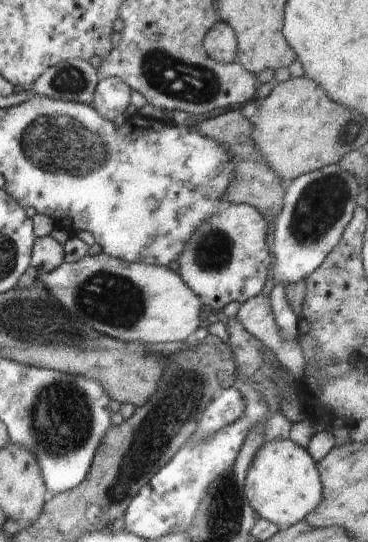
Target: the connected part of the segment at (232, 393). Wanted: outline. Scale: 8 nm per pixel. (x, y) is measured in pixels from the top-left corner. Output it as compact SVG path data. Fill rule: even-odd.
M235 386L226 388L206 406L197 430L187 443L204 439L207 435L212 435L212 432L235 422L244 415L245 407L246 402L240 390Z

